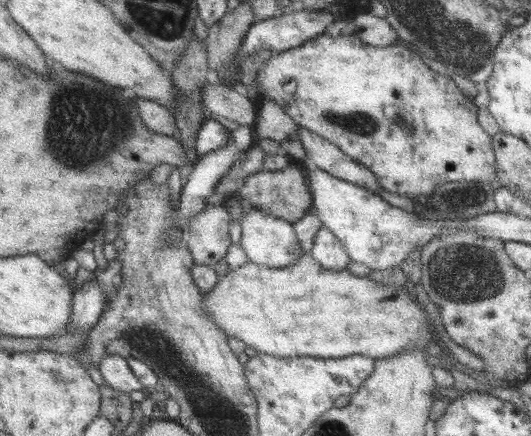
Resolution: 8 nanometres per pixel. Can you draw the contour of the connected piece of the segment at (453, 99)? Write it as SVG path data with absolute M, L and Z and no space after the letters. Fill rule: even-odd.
M352 34L352 36L340 35L338 38L320 35L308 40L298 48L290 48L274 54L273 58L267 60L266 64L263 64L259 70L257 88L260 96L264 98L263 100L272 99L275 103L278 103L287 112L287 115L291 116L294 122L297 122L298 126L307 128L314 134L320 135L323 139L329 140L338 148L341 148L342 152L345 152L352 160L367 166L374 172L374 177L378 179L380 188L392 194L414 199L419 194L429 195L434 188L442 186L442 184L459 181L492 183L498 172L495 150L493 149L493 136L480 126L477 113L479 108L476 107L473 99L464 96L464 93L457 87L452 75L444 75L432 70L428 64L425 64L420 59L421 55L418 51L408 50L408 48L396 44L385 48L370 46L357 38L355 34ZM288 82L296 82L294 92L288 93L284 91L284 84L288 84Z

